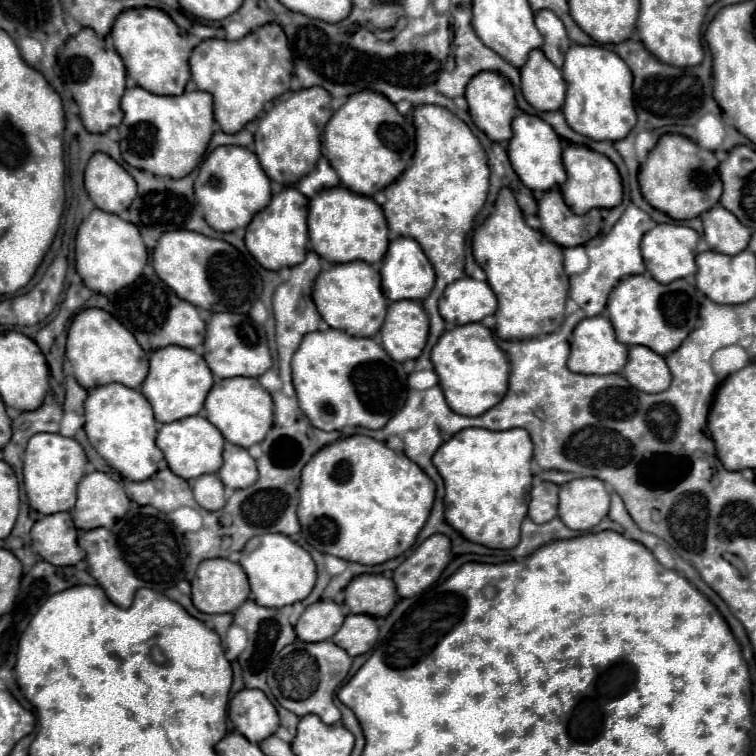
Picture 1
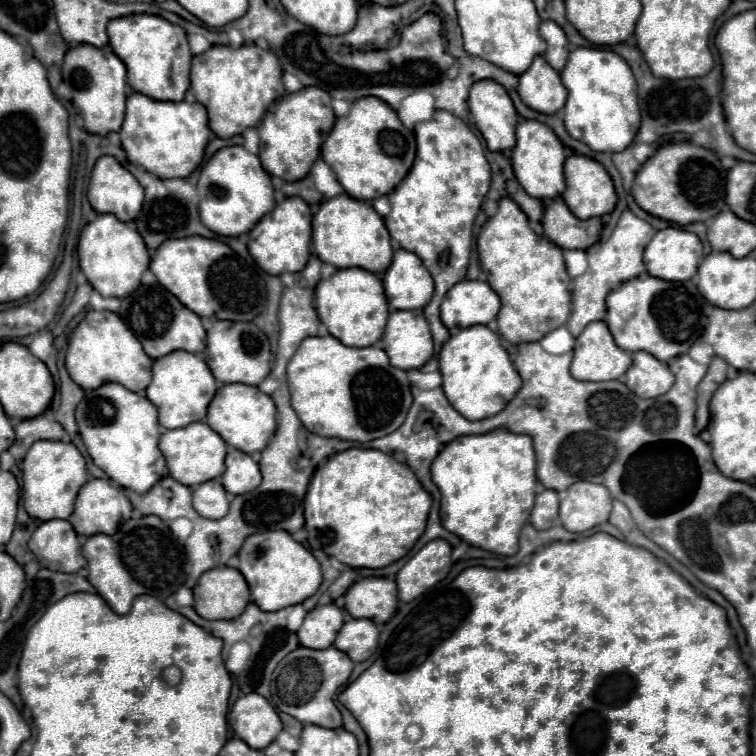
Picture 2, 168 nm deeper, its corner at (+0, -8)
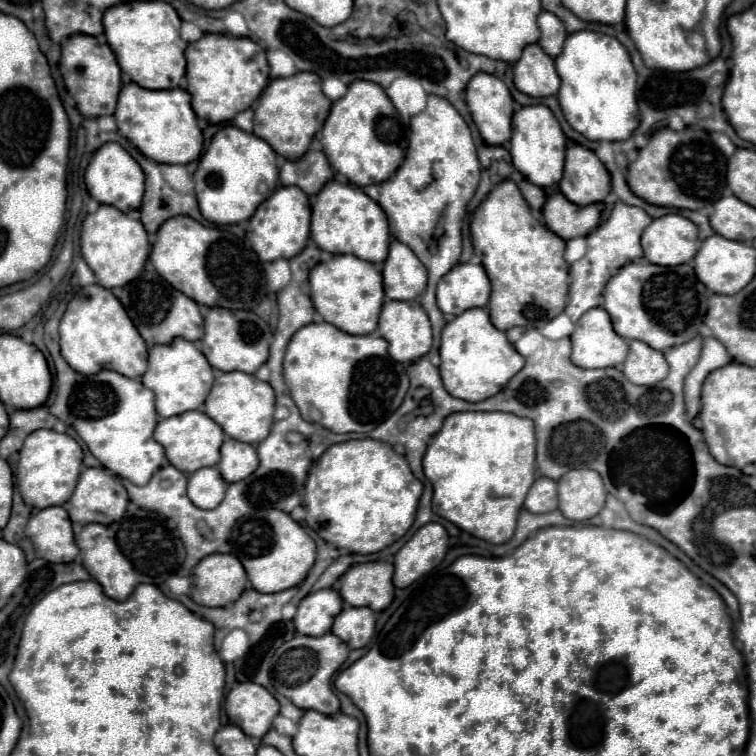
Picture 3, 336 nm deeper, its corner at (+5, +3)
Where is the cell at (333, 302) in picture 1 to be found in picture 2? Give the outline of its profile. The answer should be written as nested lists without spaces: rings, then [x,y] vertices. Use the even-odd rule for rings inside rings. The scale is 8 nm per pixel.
[[[364,268],[336,270],[328,280],[318,282],[314,296],[313,304],[318,318],[328,328],[328,332],[342,344],[352,348],[364,348],[380,340],[390,310],[382,282],[372,272],[366,272]]]

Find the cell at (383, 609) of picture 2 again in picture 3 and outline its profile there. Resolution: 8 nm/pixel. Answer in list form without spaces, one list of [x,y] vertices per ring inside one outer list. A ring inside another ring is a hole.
[[[381,561],[359,563],[341,577],[341,597],[353,607],[383,611],[393,601],[393,565]]]

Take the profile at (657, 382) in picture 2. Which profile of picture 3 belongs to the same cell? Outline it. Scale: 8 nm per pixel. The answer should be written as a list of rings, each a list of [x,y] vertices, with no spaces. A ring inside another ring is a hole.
[[[631,341],[621,371],[635,385],[655,385],[667,377],[669,365],[661,351],[651,349],[643,341]]]

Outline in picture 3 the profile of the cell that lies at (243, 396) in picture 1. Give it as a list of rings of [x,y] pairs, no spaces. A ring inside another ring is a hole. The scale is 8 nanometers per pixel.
[[[241,371],[219,373],[205,401],[205,413],[213,421],[217,421],[229,437],[245,443],[259,443],[269,435],[273,425],[273,411],[275,411],[273,387],[265,381],[259,381],[255,375]]]

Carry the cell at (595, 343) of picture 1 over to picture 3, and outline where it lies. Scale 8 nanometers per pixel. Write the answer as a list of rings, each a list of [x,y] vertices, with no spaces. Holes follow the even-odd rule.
[[[589,309],[571,333],[573,353],[571,361],[583,369],[617,367],[627,357],[627,341],[613,331],[611,317],[605,309]]]

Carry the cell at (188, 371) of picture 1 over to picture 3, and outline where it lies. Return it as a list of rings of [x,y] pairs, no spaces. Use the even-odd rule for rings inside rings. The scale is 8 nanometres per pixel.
[[[175,337],[167,345],[153,345],[149,349],[149,369],[141,377],[143,385],[155,393],[155,409],[161,417],[181,415],[203,407],[205,397],[213,385],[213,367],[205,361],[205,355],[183,337]]]

